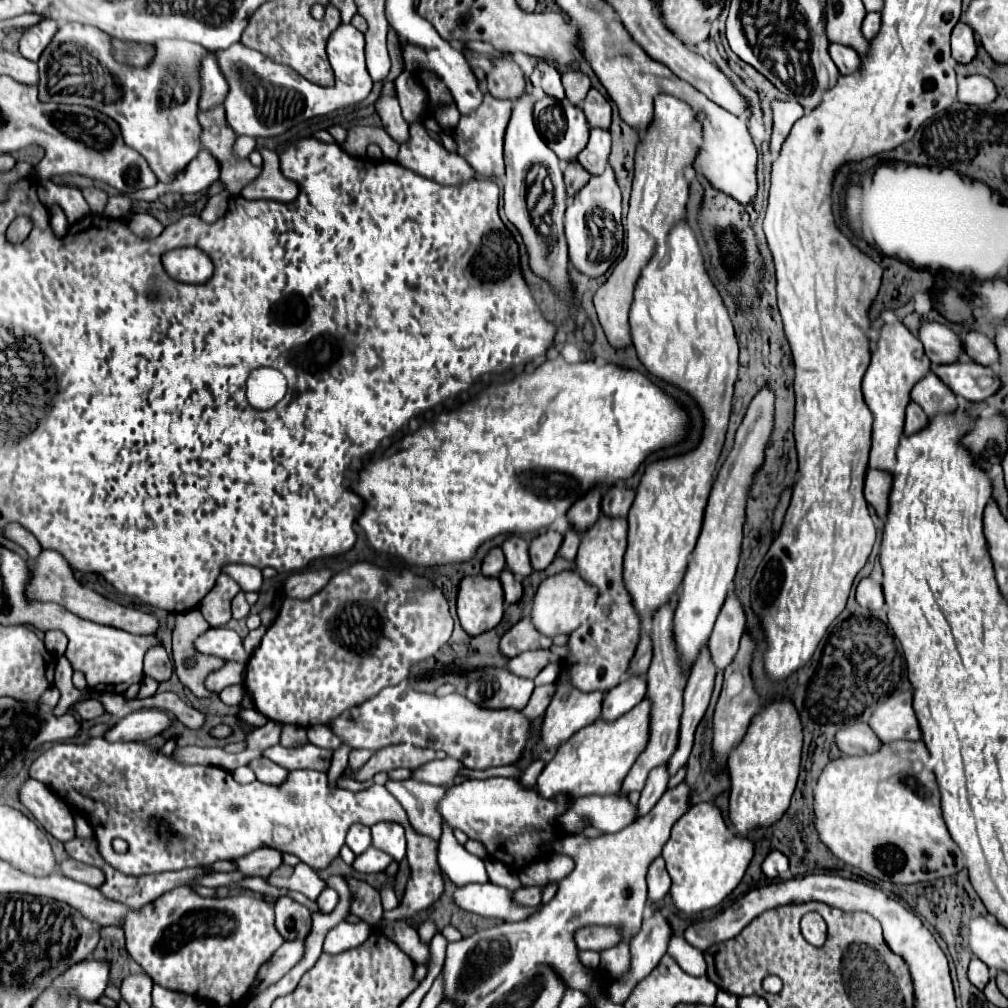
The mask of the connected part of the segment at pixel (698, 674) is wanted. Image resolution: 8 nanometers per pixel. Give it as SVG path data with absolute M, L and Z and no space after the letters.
M705 643L699 651L699 655L695 657L693 669L691 669L691 677L687 681L685 687L685 705L683 705L683 717L681 717L681 735L679 735L679 747L673 753L673 757L667 761L669 773L677 773L677 769L681 765L687 763L691 747L693 747L693 735L695 729L699 725L699 721L703 719L711 693L713 693L713 685L715 685L715 673L717 667L713 665L711 653L709 653L709 645Z

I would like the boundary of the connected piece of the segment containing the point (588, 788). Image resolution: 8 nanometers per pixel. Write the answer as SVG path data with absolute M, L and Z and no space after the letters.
M645 697L637 707L633 707L619 719L597 719L577 731L557 749L555 757L545 765L543 773L537 779L539 793L547 799L559 793L567 793L569 797L579 799L585 795L611 795L619 791L625 775L649 743L649 717L651 701L649 697Z

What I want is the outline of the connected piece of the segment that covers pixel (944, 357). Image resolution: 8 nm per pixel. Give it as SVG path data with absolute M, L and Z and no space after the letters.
M931 321L923 323L919 339L925 347L927 357L933 363L933 369L939 365L949 365L965 359L963 339L941 323L931 323Z

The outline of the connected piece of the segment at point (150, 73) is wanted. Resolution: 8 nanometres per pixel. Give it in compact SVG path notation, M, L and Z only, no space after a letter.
M65 23L59 27L53 41L39 57L39 101L87 105L113 117L121 127L123 141L147 159L149 167L155 171L161 183L171 183L175 175L181 173L201 149L201 125L197 121L201 95L199 67L209 51L197 43L181 39L157 41L153 43L153 51L153 59L147 67L131 67L115 59L111 49L111 35L103 33L97 27Z

